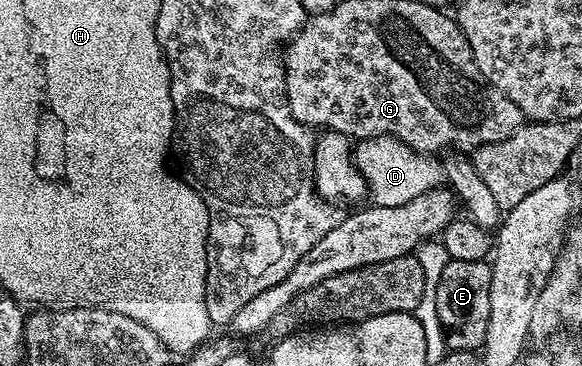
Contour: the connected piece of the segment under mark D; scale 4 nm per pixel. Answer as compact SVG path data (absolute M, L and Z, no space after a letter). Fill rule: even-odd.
M392 135L360 140L354 146L352 159L366 179L370 202L377 206L407 205L428 191L436 190L447 179L438 158L415 151Z

